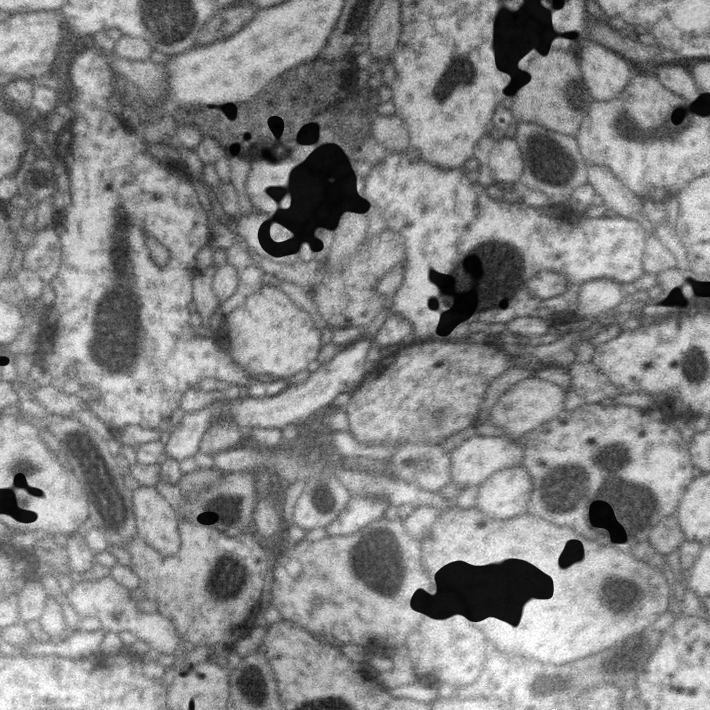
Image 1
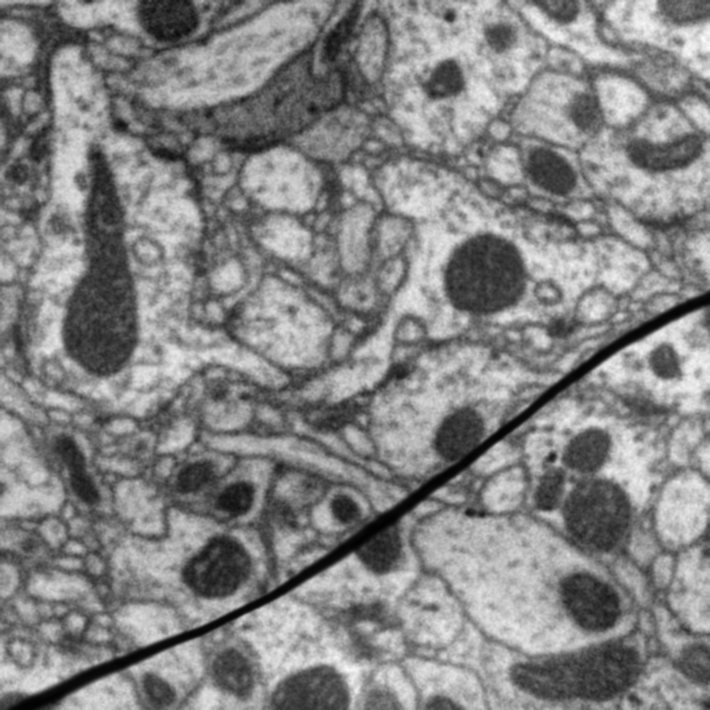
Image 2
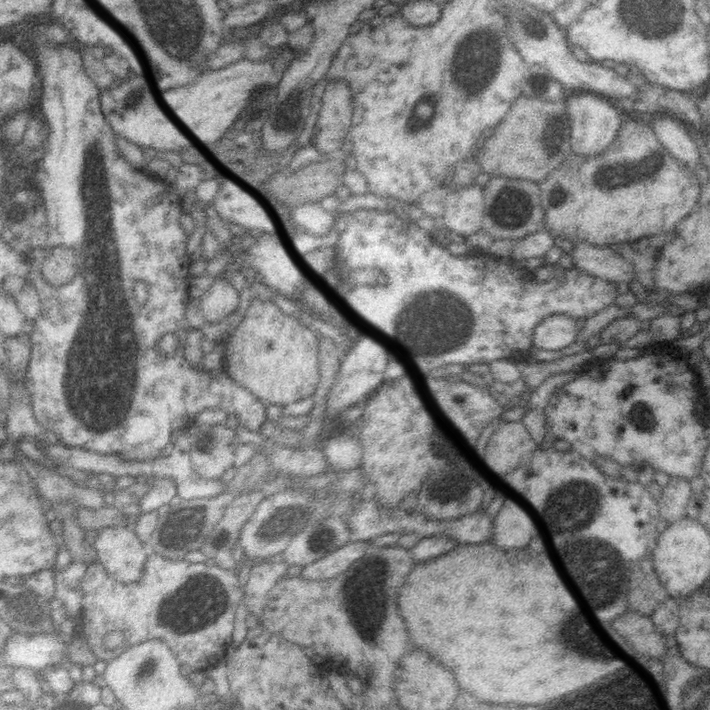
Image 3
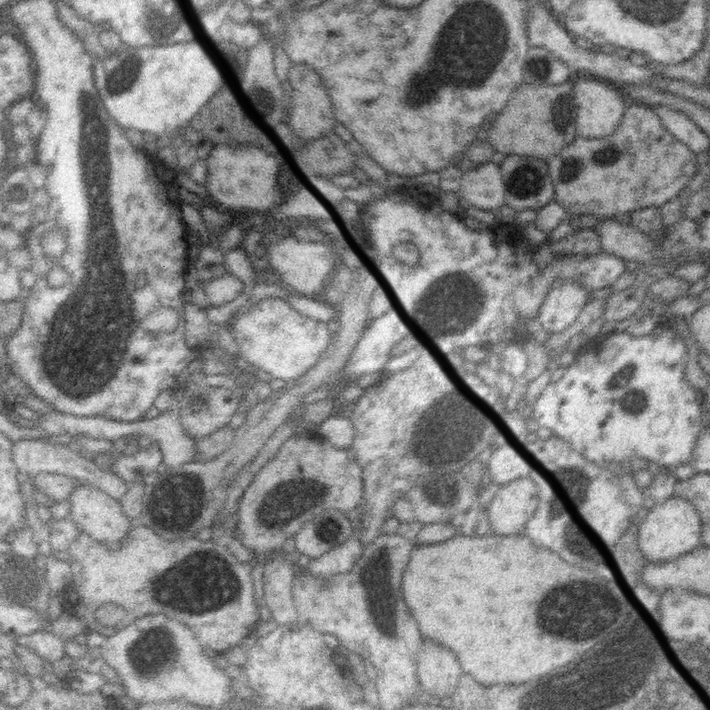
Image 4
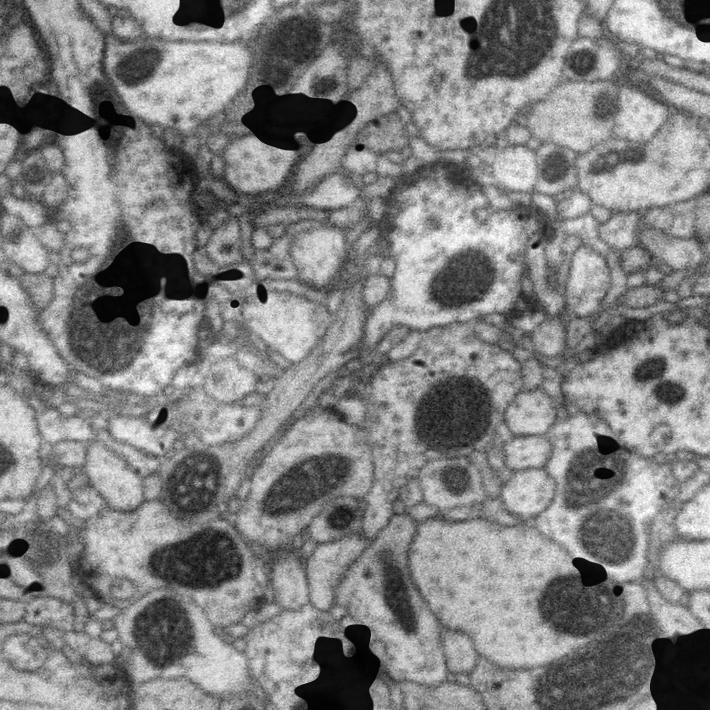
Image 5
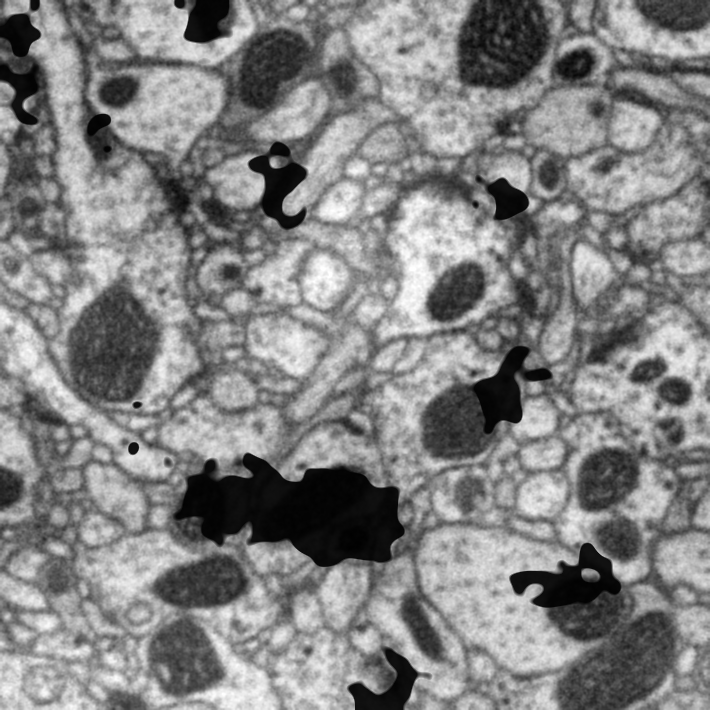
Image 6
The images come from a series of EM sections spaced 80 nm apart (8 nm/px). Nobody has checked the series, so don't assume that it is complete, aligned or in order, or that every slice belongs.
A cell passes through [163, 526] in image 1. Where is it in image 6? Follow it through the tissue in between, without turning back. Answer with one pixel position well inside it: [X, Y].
[113, 493]

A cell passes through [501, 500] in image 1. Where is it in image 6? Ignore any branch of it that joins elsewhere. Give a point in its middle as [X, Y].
[541, 496]

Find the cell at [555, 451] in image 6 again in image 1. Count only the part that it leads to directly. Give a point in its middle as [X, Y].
[477, 458]

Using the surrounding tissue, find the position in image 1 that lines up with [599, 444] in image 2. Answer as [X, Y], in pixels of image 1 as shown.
[624, 450]

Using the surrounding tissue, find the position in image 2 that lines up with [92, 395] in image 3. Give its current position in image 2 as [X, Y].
[90, 343]

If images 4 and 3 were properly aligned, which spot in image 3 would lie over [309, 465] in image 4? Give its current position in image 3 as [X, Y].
[310, 489]

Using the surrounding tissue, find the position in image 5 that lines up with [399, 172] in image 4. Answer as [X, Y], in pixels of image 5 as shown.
[437, 146]

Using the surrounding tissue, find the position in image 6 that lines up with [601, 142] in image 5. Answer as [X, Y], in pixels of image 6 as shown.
[594, 143]

